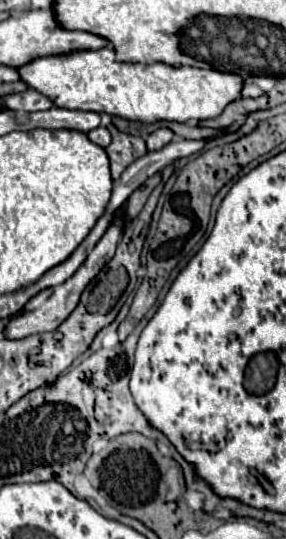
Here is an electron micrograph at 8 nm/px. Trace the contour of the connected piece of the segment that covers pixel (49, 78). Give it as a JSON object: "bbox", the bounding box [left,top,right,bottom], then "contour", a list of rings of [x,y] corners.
{"bbox":[17,47,243,121],"contour":[[[113,47],[91,51],[73,51],[65,55],[37,57],[31,63],[17,67],[21,81],[49,97],[53,105],[65,109],[81,109],[95,113],[119,115],[131,121],[181,121],[217,117],[223,107],[239,97],[243,79],[231,73],[197,67],[171,67],[165,63],[119,63],[113,57]]]}

